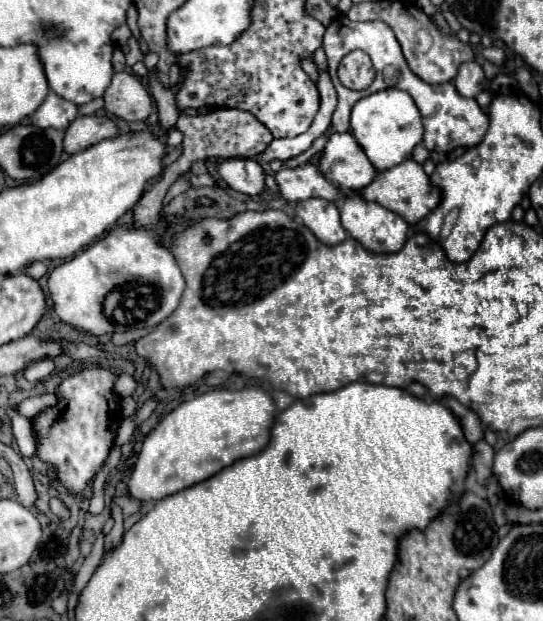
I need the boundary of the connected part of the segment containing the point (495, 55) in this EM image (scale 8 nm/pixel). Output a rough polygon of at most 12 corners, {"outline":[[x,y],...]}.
{"outline":[[499,47],[483,49],[485,59],[499,65],[505,63],[505,53]]}

